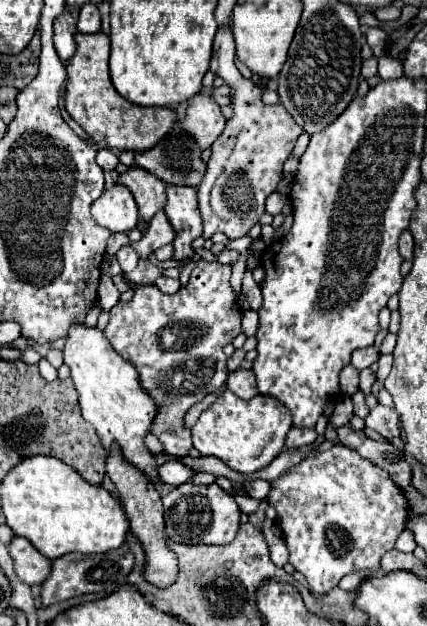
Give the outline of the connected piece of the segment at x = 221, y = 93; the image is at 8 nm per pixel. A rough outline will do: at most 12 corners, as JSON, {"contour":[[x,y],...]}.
{"contour":[[217,87],[213,91],[213,99],[219,105],[231,103],[231,87]]}

